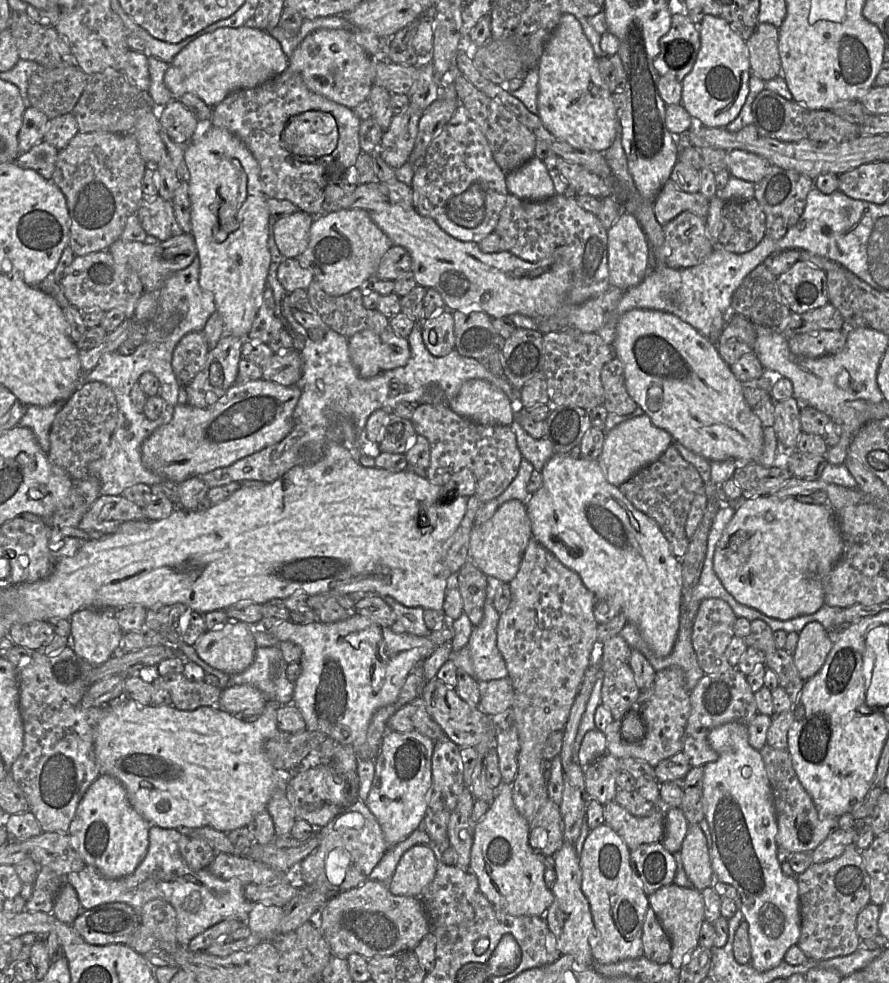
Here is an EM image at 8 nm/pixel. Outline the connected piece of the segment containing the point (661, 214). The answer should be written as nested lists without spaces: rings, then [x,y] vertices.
[[[670,179],[663,185],[653,203],[654,214],[661,226],[666,225],[684,211],[706,219],[708,209],[709,199],[699,191],[684,192]]]

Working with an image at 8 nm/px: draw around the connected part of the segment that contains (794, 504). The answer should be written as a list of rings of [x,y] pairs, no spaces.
[[[762,495],[744,499],[736,506],[735,513],[720,538],[713,557],[713,569],[724,588],[734,599],[745,606],[754,608],[768,617],[790,620],[802,615],[813,614],[824,605],[824,579],[840,559],[843,552],[843,539],[833,509],[828,505],[799,502],[795,497],[778,498]]]

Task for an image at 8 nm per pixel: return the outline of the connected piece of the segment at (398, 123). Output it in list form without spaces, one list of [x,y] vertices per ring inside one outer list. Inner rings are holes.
[[[410,104],[405,112],[393,116],[390,127],[383,133],[379,154],[393,169],[409,161],[423,112],[416,105]]]

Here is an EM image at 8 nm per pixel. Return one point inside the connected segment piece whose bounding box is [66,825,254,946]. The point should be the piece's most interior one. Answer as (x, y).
(201, 900)

